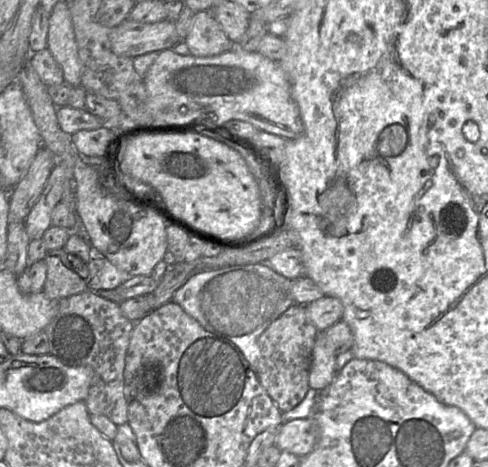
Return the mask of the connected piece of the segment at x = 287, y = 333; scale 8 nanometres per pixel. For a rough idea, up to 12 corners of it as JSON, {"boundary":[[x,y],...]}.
{"boundary":[[294,304],[260,336],[256,373],[284,413],[306,396],[319,331]]}

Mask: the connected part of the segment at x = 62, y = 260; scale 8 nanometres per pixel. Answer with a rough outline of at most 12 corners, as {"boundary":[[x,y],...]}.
{"boundary":[[64,248],[48,250],[42,292],[60,300],[88,290]]}

